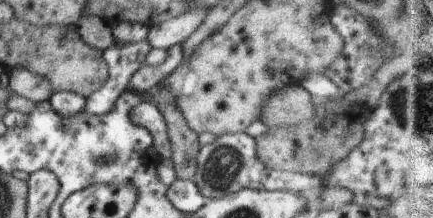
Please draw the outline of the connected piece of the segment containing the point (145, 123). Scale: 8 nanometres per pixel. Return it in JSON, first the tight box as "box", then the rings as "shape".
{"box":[130,102,172,159],"shape":[[[140,102],[132,108],[130,119],[152,134],[154,149],[159,159],[172,157],[172,144],[167,132],[167,121],[154,102]]]}

